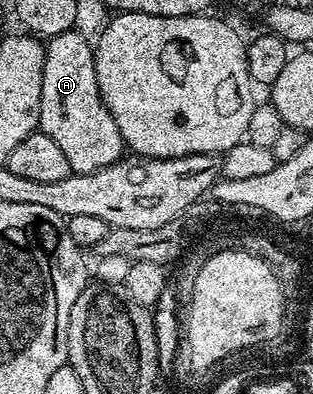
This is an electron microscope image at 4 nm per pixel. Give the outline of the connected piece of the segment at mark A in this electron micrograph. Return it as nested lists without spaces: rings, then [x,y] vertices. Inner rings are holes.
[[[75,29],[47,39],[38,130],[62,148],[74,174],[98,172],[125,157],[124,137],[118,132],[118,124],[114,124],[114,116],[110,116],[98,88],[93,43]]]

